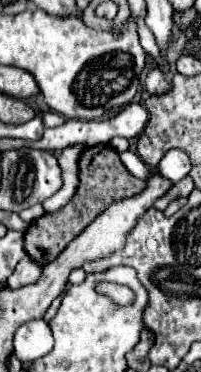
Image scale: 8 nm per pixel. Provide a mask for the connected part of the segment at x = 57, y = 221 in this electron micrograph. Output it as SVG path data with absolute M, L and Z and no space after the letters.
M110 146L86 148L80 154L80 188L74 194L74 198L52 216L44 216L44 220L36 220L36 230L28 230L28 234L24 234L24 246L28 250L28 256L34 258L34 262L40 262L40 266L52 262L112 202L136 196L138 192L144 190L144 186L146 186L144 180L134 178L126 170L114 148Z

